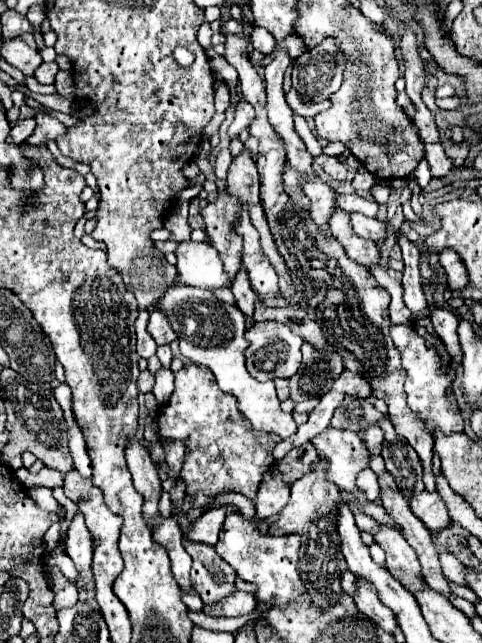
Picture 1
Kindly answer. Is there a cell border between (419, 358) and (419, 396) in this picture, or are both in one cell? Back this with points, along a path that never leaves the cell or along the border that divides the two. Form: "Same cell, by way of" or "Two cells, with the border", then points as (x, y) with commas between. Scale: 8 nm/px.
Same cell, by way of (421, 377)

